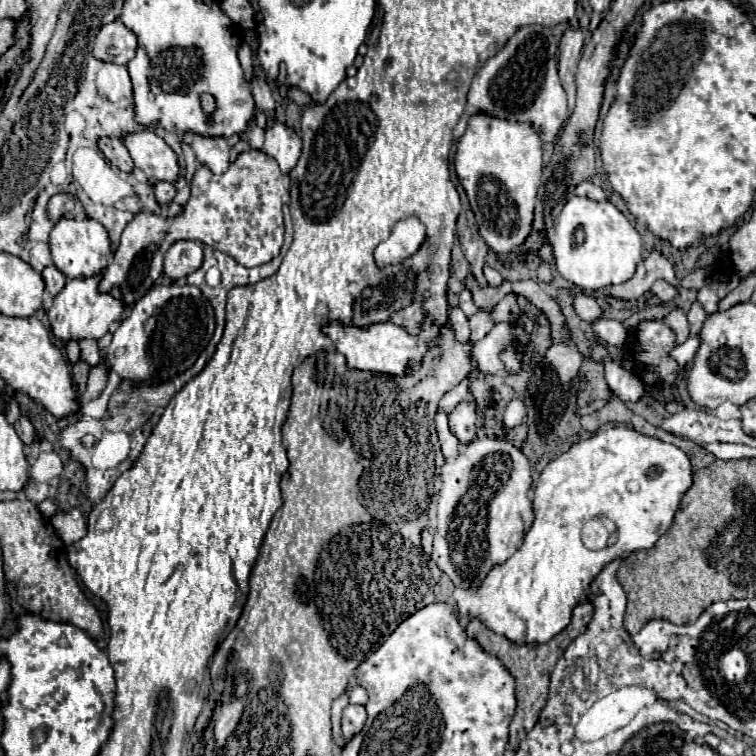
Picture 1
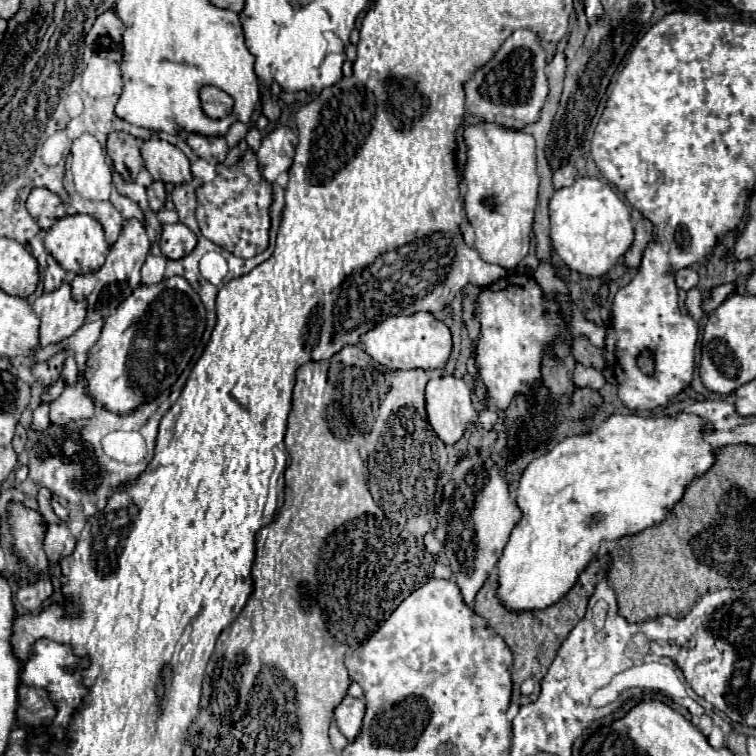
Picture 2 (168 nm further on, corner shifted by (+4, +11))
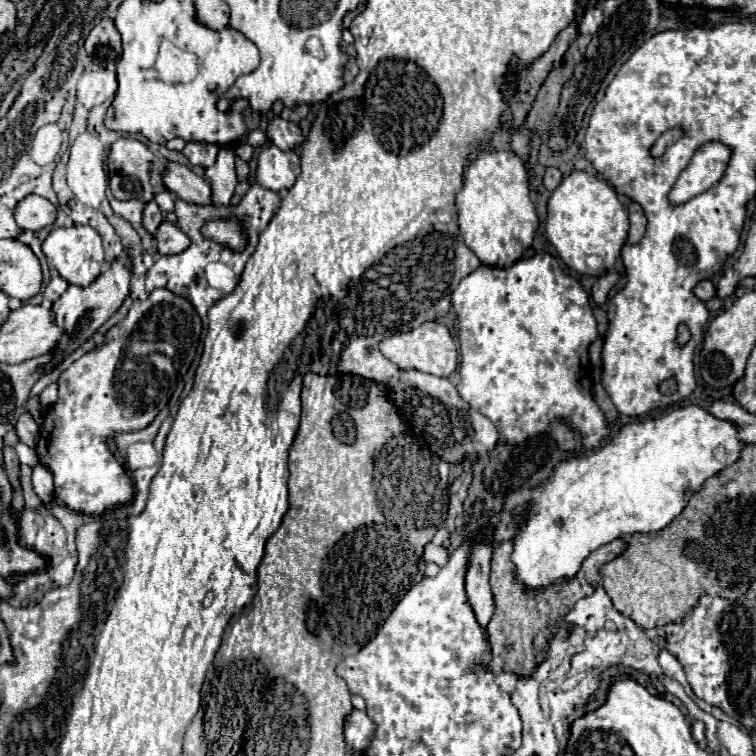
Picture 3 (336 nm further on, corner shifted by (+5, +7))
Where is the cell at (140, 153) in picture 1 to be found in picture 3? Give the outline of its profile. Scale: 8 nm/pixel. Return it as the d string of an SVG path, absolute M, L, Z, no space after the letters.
M167 162L165 176L161 178L165 188L185 202L193 202L193 204L211 202L211 186L201 176L197 176L191 168L179 162Z

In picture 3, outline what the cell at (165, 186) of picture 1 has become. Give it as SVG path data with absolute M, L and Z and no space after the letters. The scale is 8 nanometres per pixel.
M155 200L147 202L147 206L145 206L145 210L143 210L143 226L147 228L147 232L155 234L155 230L159 228L161 222L163 222L163 214L161 214L157 202L155 202Z

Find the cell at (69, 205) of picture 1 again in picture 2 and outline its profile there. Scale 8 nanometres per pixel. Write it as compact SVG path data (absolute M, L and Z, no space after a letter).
M34 188L26 200L26 208L30 212L30 216L34 220L38 220L40 216L46 216L46 218L52 218L52 220L58 220L66 214L66 208L62 204L62 200L46 190L46 188Z

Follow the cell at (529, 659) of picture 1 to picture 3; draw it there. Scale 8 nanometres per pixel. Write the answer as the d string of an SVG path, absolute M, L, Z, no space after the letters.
M613 540L613 542L597 548L583 562L581 570L573 578L567 578L561 584L553 584L545 592L527 590L521 584L513 582L515 580L515 566L509 560L511 550L513 550L513 544L511 542L503 542L493 552L493 560L491 560L491 590L493 590L493 600L495 600L495 614L493 614L493 618L491 618L491 622L487 624L485 630L487 630L489 644L491 644L493 656L495 656L493 666L501 666L503 672L511 672L517 678L529 678L533 674L535 666L537 666L533 640L537 636L553 638L557 620L563 618L573 608L573 604L577 604L577 600L581 600L581 598L585 598L585 596L595 592L595 588L601 584L599 568L603 564L607 564L609 560L617 558L625 550L625 542L623 540Z

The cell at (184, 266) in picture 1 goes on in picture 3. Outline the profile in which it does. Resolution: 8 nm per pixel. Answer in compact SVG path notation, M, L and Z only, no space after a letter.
M167 220L161 222L161 226L155 234L155 240L157 240L159 254L181 254L191 244L189 236Z

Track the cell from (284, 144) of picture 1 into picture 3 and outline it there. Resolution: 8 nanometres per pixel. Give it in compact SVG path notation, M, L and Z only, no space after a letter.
M269 144L261 150L257 158L257 182L263 188L281 192L295 184L299 176L299 154L297 150L281 150L275 144Z

